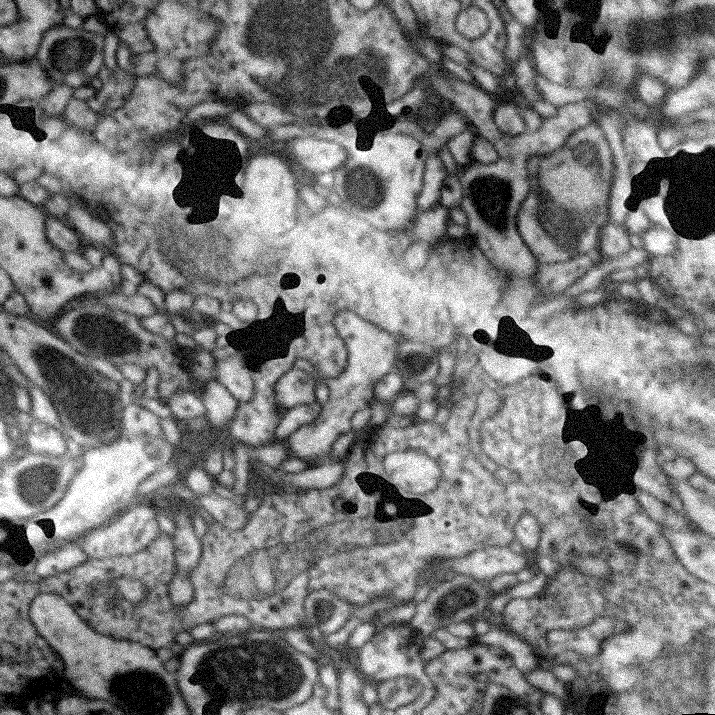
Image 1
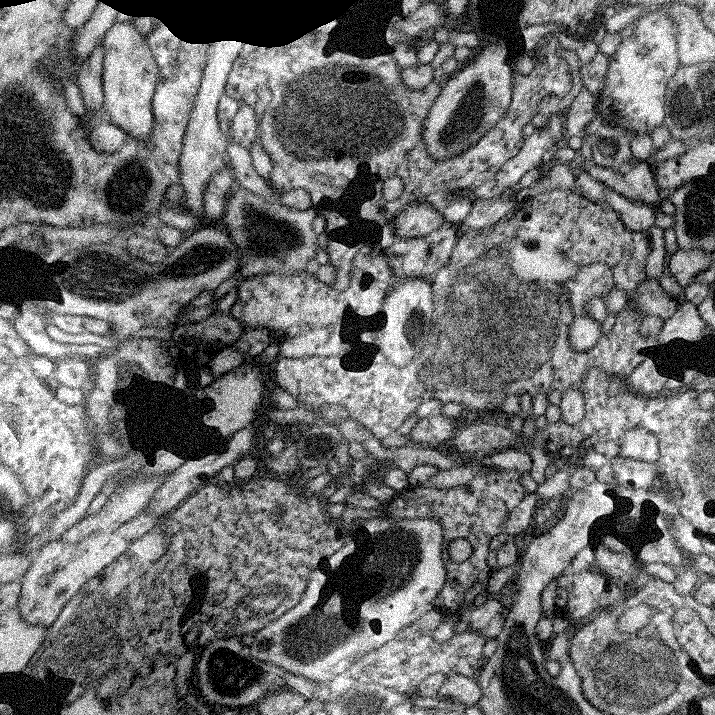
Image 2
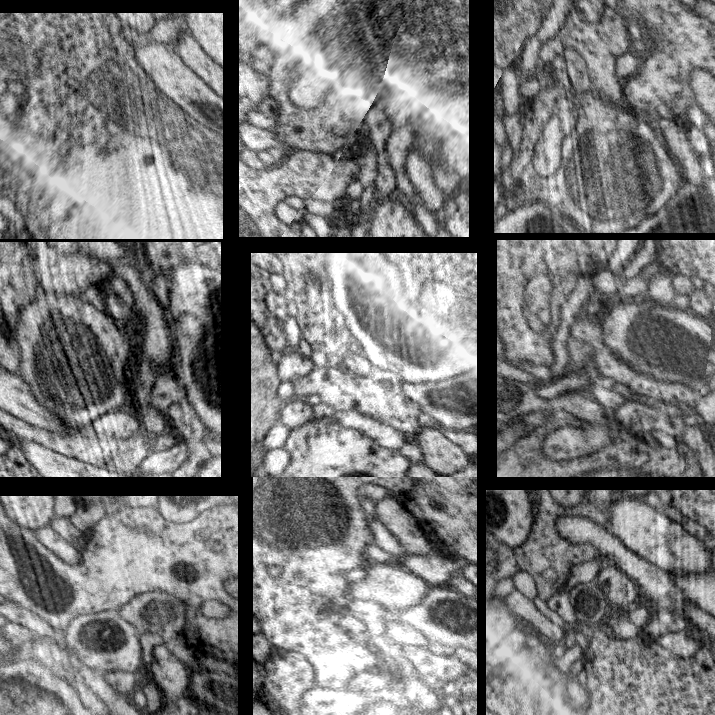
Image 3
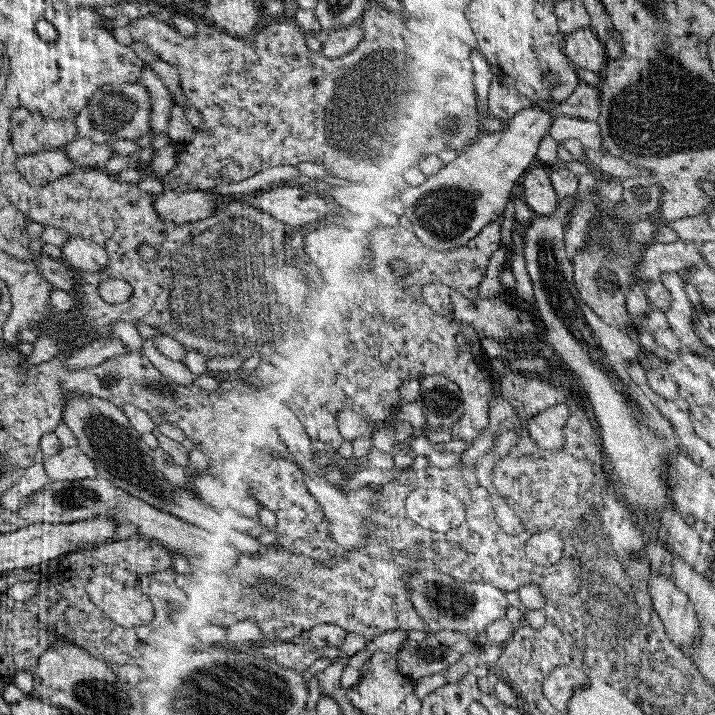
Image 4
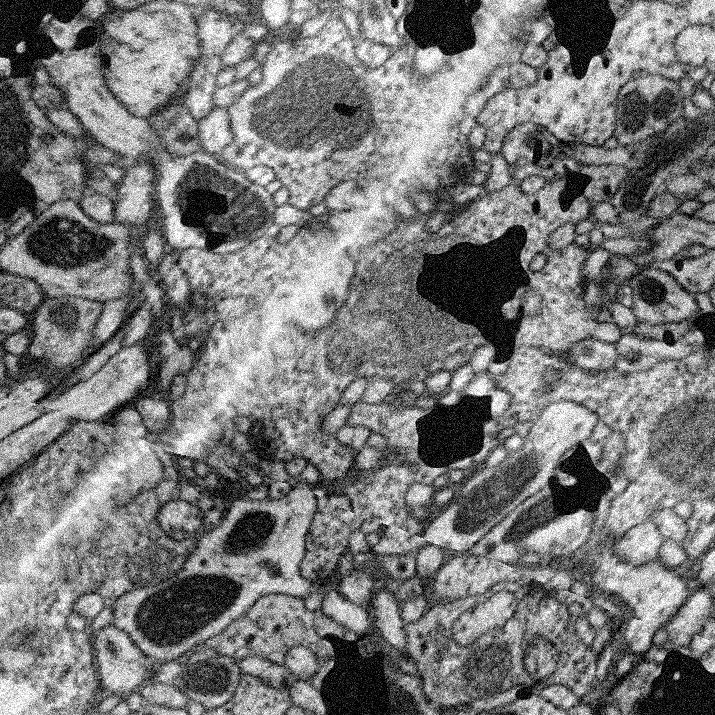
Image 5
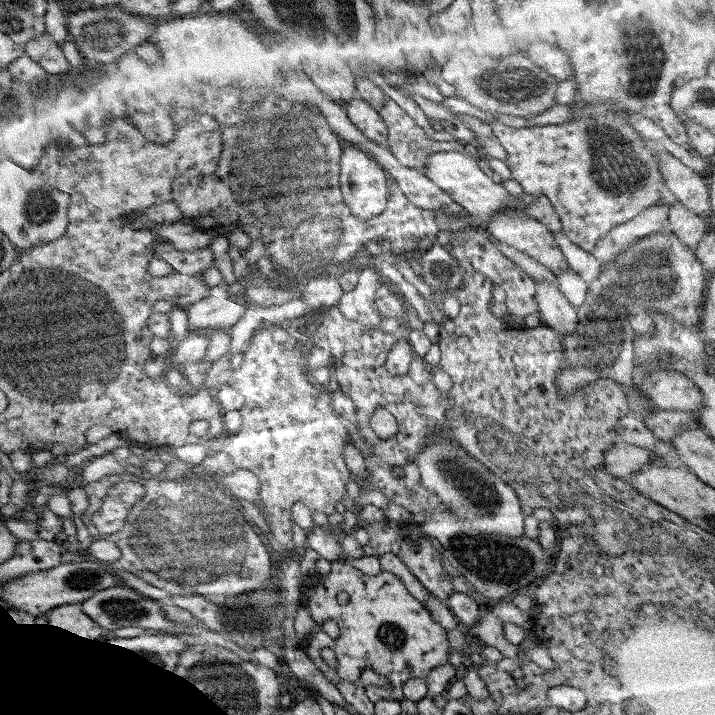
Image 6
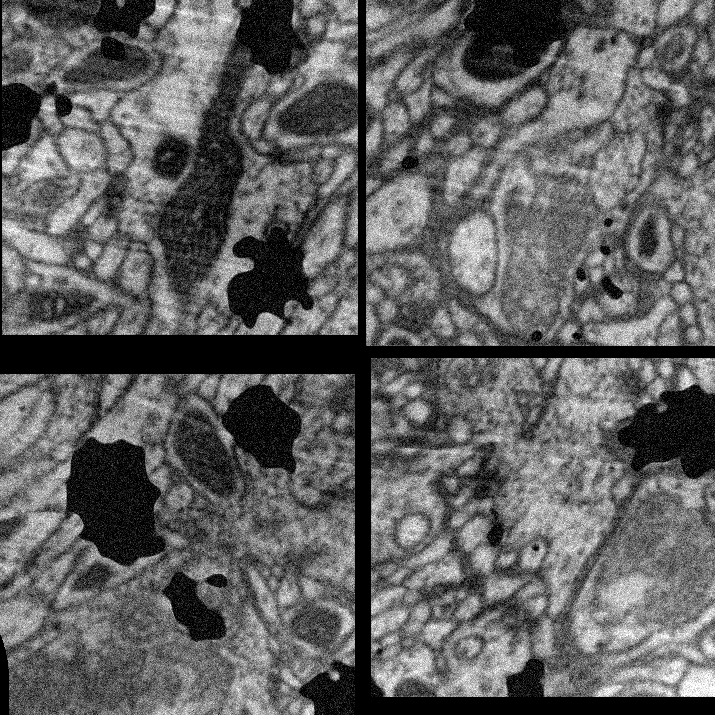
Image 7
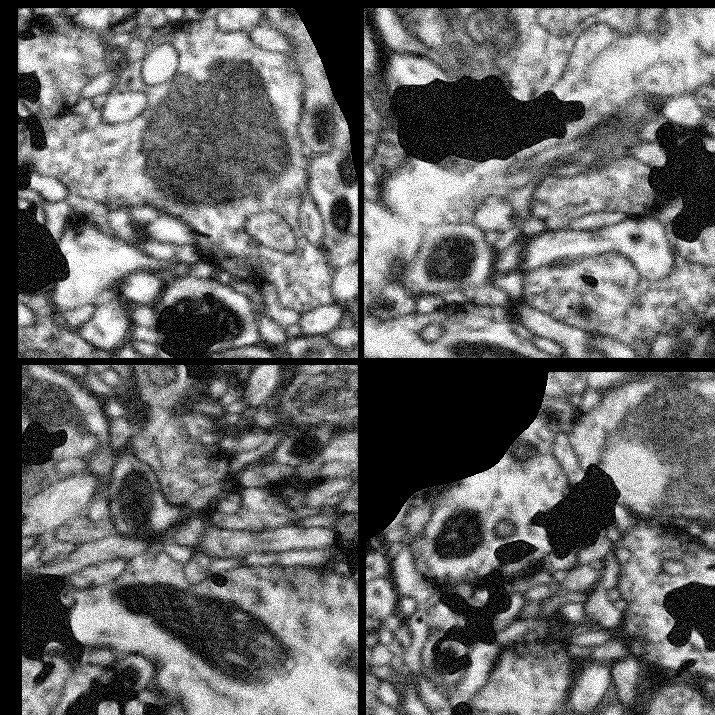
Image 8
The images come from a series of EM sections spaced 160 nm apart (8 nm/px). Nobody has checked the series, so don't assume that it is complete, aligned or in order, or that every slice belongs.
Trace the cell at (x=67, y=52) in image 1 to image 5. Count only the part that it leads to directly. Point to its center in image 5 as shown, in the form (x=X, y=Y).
(x=528, y=140)

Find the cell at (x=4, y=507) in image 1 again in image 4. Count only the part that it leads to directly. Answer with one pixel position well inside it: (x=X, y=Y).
(x=65, y=502)

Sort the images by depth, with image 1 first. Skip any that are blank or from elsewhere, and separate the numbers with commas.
1, 4, 5, 2, 3, 6, 7, 8

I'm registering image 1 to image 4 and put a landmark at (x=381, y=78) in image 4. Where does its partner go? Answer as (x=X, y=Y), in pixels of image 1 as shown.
(x=286, y=16)

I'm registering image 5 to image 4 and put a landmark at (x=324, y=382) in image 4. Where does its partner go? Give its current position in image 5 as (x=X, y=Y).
(x=322, y=420)

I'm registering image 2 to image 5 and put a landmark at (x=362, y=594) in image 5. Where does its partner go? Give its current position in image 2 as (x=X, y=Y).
(x=505, y=609)

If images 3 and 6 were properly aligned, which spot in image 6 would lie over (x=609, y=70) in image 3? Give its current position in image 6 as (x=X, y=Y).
(x=195, y=445)

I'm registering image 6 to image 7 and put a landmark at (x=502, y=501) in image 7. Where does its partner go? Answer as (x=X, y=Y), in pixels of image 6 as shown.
(x=342, y=471)

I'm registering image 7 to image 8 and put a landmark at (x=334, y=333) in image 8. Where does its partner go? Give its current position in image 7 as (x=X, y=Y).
(x=713, y=116)

